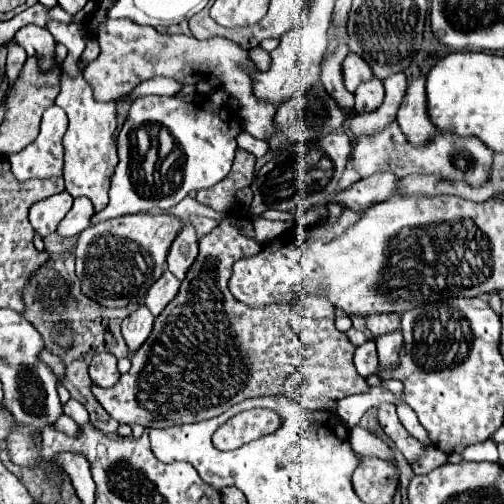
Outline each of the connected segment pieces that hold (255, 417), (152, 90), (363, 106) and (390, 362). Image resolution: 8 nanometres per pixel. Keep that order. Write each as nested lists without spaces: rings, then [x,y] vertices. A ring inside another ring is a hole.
[[[262,408],[251,409],[233,416],[221,428],[217,428],[212,442],[219,450],[234,450],[259,436],[273,434],[279,426],[281,418],[277,412]]]
[[[151,78],[147,82],[141,82],[135,90],[133,90],[133,98],[137,96],[147,96],[147,94],[163,94],[163,96],[173,96],[179,92],[179,88],[183,88],[183,84],[179,84],[177,80],[171,78]]]
[[[377,78],[363,82],[355,90],[355,112],[373,112],[383,102],[383,96],[385,96],[383,82],[379,82]]]
[[[397,330],[393,334],[383,334],[383,336],[375,338],[377,356],[379,356],[379,370],[393,368],[395,364],[399,364],[399,348],[401,348],[401,342],[403,342],[401,330]]]

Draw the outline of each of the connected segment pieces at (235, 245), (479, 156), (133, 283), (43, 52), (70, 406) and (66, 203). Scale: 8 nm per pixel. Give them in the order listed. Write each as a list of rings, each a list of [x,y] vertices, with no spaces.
[[[221,222],[213,232],[205,234],[201,240],[199,240],[199,256],[195,260],[195,264],[189,268],[187,272],[187,278],[181,282],[181,290],[179,294],[175,296],[175,300],[161,312],[159,318],[155,318],[155,328],[151,332],[151,336],[147,338],[147,342],[133,354],[131,358],[131,370],[127,374],[123,374],[119,378],[119,382],[111,388],[99,388],[95,384],[91,384],[91,390],[93,390],[93,396],[97,398],[97,402],[111,414],[111,418],[115,418],[119,424],[141,424],[145,428],[169,428],[169,426],[175,426],[175,424],[191,424],[191,422],[201,422],[201,420],[209,420],[209,418],[215,418],[219,414],[223,414],[225,410],[229,410],[231,406],[247,400],[247,398],[259,398],[259,396],[277,396],[277,394],[285,394],[293,400],[297,400],[301,406],[309,408],[309,410],[321,410],[327,406],[327,402],[331,400],[341,400],[345,396],[351,396],[351,394],[361,394],[365,392],[369,386],[365,382],[365,378],[359,376],[359,372],[355,370],[353,366],[353,352],[355,352],[355,346],[349,342],[349,338],[339,332],[335,328],[335,308],[333,304],[325,298],[325,296],[303,296],[299,300],[299,304],[271,304],[271,306],[265,306],[265,308],[251,308],[247,304],[241,304],[233,298],[233,294],[229,292],[227,288],[227,280],[231,276],[231,266],[235,260],[241,260],[245,256],[253,256],[261,250],[261,244],[243,236],[233,224],[229,222]]]
[[[391,122],[375,136],[359,136],[353,156],[353,168],[367,178],[375,172],[393,172],[399,178],[409,174],[433,174],[445,180],[463,180],[473,186],[483,186],[489,180],[489,172],[493,166],[493,152],[483,146],[477,138],[459,138],[455,134],[437,134],[423,148],[411,148],[397,122]]]
[[[129,214],[85,228],[75,248],[81,292],[105,308],[123,308],[131,302],[139,304],[151,284],[161,278],[167,252],[179,228],[187,224],[189,220],[169,214]]]
[[[25,26],[15,34],[17,44],[25,46],[27,56],[37,56],[41,62],[41,72],[49,72],[49,68],[55,68],[57,56],[55,56],[55,40],[49,34],[47,28],[39,26]]]
[[[71,398],[63,408],[65,408],[65,414],[67,414],[69,418],[73,418],[77,424],[83,426],[85,422],[89,422],[89,414],[87,414],[87,410],[85,410],[77,400]]]
[[[61,192],[61,194],[49,196],[49,198],[41,200],[41,202],[35,202],[31,206],[29,220],[31,220],[33,228],[37,230],[37,234],[41,238],[45,238],[47,234],[55,232],[57,224],[71,210],[71,204],[73,204],[73,198],[67,192]]]

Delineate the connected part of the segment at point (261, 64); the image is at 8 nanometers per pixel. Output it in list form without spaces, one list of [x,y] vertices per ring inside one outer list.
[[[259,46],[257,48],[251,48],[249,50],[249,60],[255,64],[255,68],[259,68],[260,71],[266,71],[269,68],[269,52],[261,50]]]

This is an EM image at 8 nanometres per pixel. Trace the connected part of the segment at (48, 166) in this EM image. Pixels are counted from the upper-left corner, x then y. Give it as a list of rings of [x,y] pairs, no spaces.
[[[55,106],[47,108],[41,120],[39,138],[19,154],[11,154],[11,171],[17,180],[55,178],[63,174],[63,134],[67,132],[67,114]]]

